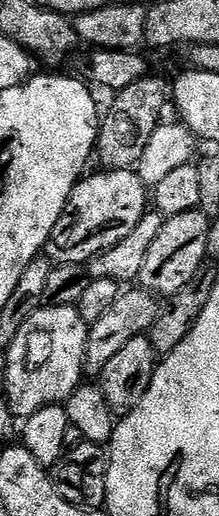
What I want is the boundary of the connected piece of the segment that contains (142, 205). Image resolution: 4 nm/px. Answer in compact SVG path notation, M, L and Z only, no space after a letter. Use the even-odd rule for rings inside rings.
M132 169L99 172L77 181L68 196L66 207L46 246L48 260L56 265L84 265L94 255L122 243L122 239L138 227L149 208L150 193L139 172Z

